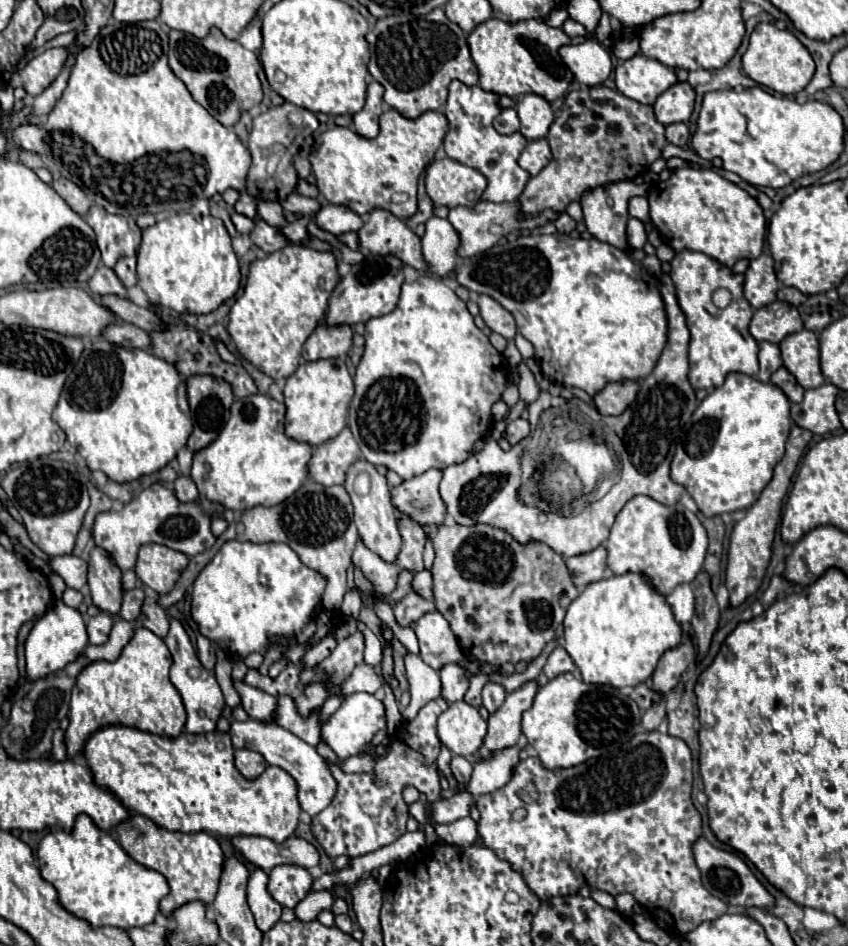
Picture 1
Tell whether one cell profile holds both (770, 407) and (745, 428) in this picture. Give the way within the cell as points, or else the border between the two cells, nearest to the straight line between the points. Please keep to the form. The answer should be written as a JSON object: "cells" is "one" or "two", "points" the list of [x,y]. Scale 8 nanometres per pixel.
{"cells":"one","points":[[764,425]]}

